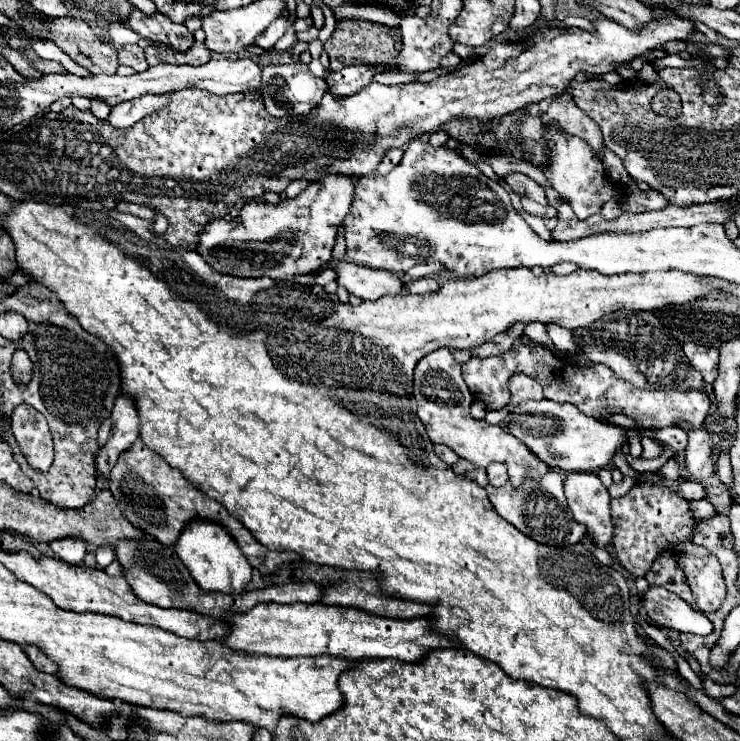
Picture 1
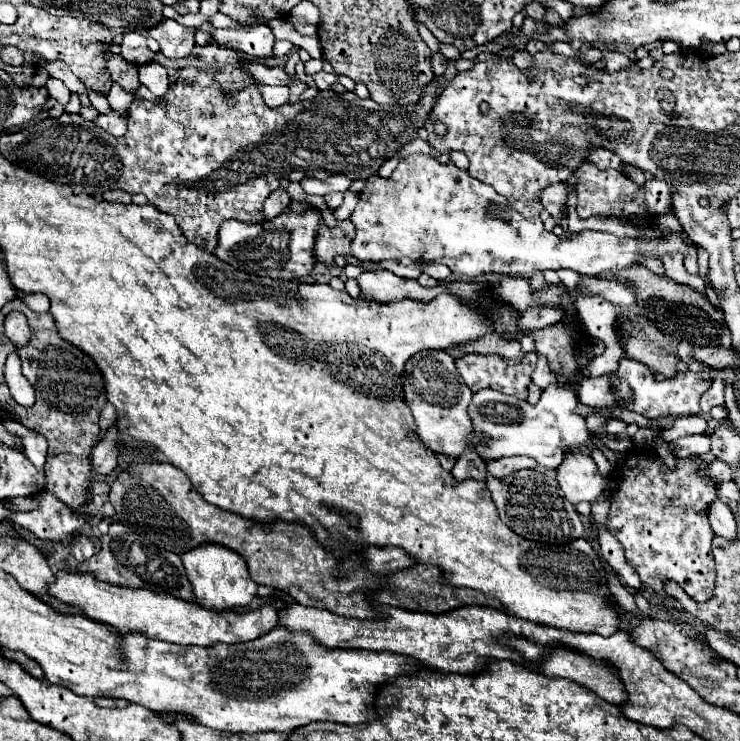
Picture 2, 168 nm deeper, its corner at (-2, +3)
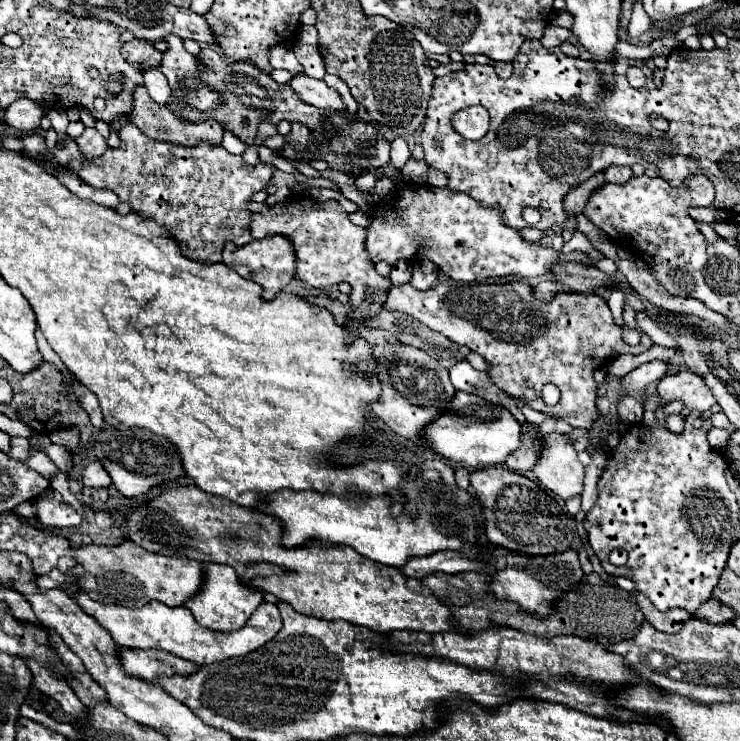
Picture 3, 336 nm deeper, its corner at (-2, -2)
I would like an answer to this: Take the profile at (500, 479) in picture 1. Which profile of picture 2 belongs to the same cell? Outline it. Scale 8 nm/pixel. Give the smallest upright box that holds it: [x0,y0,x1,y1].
[488,457,538,479]

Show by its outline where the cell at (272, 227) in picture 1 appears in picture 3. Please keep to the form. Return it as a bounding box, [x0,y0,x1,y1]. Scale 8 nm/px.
[222,234,296,298]

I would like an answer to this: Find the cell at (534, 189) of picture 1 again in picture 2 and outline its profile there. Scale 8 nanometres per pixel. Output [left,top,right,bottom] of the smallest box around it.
[540,183,570,225]

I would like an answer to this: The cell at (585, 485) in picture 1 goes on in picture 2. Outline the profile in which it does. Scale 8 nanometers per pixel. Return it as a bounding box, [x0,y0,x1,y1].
[556,451,606,503]

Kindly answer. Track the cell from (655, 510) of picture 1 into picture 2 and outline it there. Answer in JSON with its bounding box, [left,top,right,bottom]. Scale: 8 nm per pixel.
[608,449,718,601]

